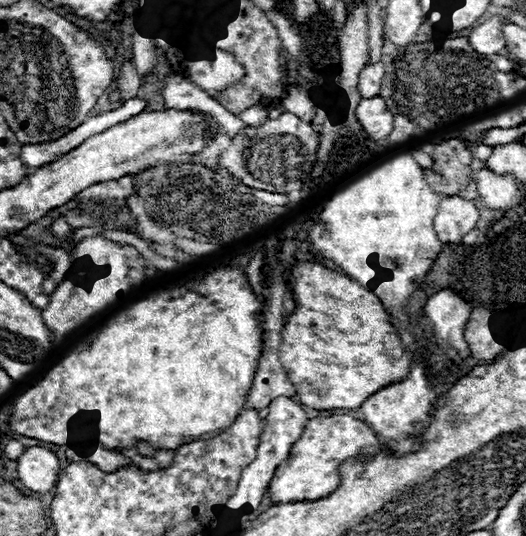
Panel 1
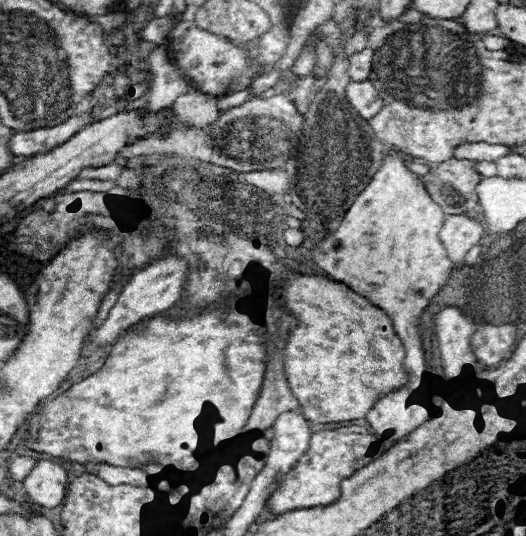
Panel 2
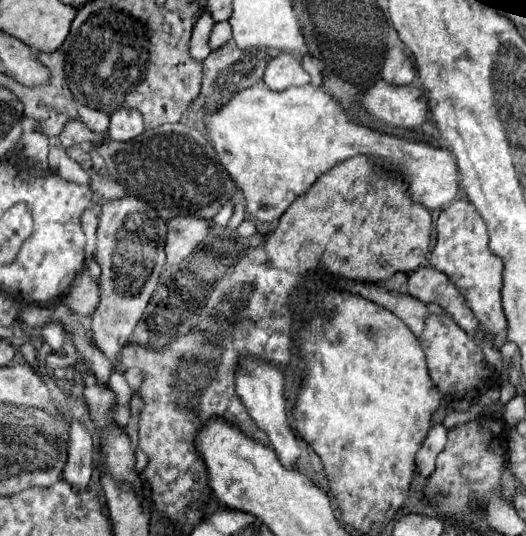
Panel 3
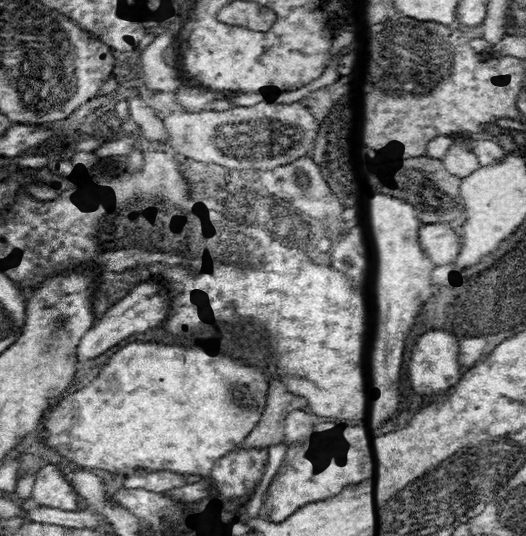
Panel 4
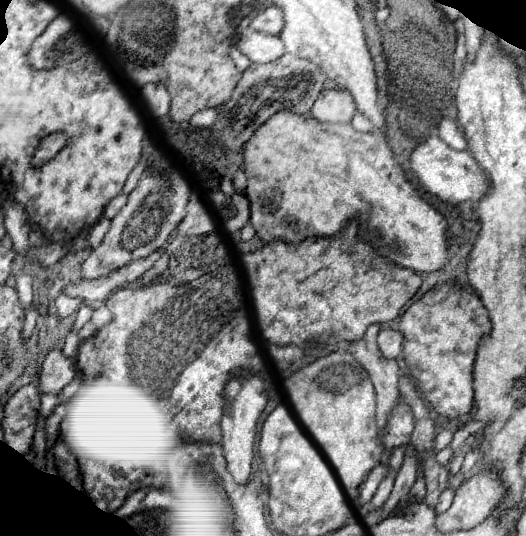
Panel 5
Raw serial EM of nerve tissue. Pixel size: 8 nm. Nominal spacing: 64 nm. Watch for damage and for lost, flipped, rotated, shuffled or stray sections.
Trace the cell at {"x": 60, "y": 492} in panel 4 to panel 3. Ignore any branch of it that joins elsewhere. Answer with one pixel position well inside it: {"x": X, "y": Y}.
{"x": 416, "y": 532}

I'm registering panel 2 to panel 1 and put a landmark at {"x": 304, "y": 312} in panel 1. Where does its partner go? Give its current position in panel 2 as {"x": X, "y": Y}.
{"x": 314, "y": 329}

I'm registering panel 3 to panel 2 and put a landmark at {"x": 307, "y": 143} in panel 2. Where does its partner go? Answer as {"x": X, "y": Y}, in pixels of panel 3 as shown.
{"x": 154, "y": 193}

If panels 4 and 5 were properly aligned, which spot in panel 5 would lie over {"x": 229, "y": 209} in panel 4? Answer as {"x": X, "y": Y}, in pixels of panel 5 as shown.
{"x": 201, "y": 271}

